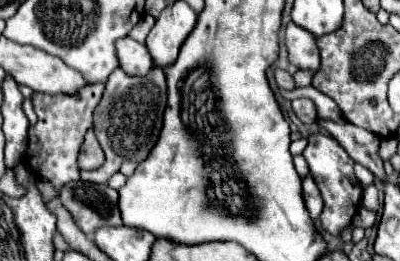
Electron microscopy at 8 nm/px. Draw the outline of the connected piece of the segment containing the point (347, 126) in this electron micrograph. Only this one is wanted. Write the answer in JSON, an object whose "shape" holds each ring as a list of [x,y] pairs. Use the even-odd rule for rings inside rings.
{"shape":[[[318,118],[316,122],[344,146],[344,150],[350,154],[350,158],[354,162],[370,168],[374,172],[374,176],[384,176],[382,158],[378,156],[378,148],[380,148],[378,136],[374,136],[372,132],[358,128],[350,122],[338,124],[338,122],[324,120],[324,118]]]}

